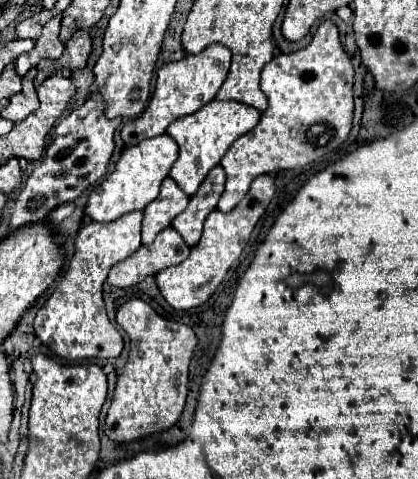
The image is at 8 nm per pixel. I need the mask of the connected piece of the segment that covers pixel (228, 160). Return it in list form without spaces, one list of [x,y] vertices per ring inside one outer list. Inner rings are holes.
[[[331,20],[321,22],[307,48],[279,54],[267,62],[261,72],[261,90],[269,100],[269,108],[261,114],[257,126],[239,136],[221,158],[221,166],[227,172],[225,192],[217,204],[221,212],[233,210],[257,176],[311,164],[349,136],[353,120],[353,66],[339,42],[337,26]]]

